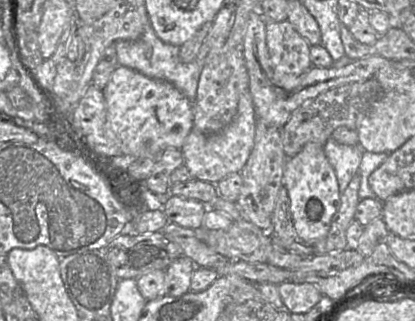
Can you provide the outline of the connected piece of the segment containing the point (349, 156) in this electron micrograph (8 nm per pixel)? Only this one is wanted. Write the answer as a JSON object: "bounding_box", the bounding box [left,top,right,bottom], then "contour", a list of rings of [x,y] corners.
{"bounding_box":[324,137,363,193],"contour":[[[331,137],[324,145],[324,153],[335,170],[342,193],[358,173],[363,150],[360,145],[342,144]]]}

